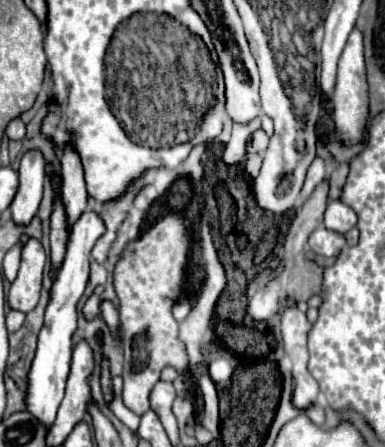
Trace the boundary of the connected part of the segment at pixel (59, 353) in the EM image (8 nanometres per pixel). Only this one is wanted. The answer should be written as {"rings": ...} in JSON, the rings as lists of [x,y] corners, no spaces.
{"rings":[[[85,210],[79,220],[71,228],[71,236],[67,242],[67,254],[59,276],[51,288],[51,300],[45,312],[45,324],[39,332],[39,342],[35,350],[35,358],[27,372],[27,394],[25,404],[31,414],[35,414],[43,424],[51,426],[55,422],[57,408],[61,404],[65,392],[65,378],[69,376],[69,358],[71,358],[71,336],[77,330],[77,302],[83,296],[83,290],[89,280],[89,258],[91,250],[99,236],[105,232],[105,222],[95,210]]]}

